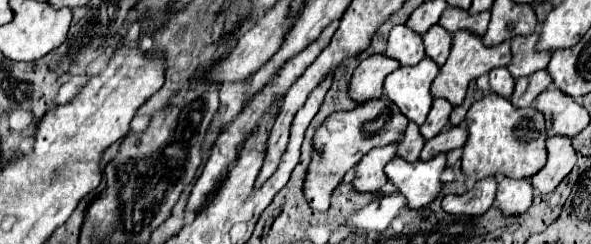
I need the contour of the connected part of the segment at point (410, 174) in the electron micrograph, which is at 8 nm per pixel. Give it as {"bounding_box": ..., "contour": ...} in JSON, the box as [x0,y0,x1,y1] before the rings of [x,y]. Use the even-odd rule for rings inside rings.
{"bounding_box":[385,155,445,209],"contour":[[[437,155],[429,161],[403,163],[393,159],[385,165],[385,177],[407,199],[409,209],[421,209],[431,203],[441,191],[441,173],[445,171],[445,155]]]}

